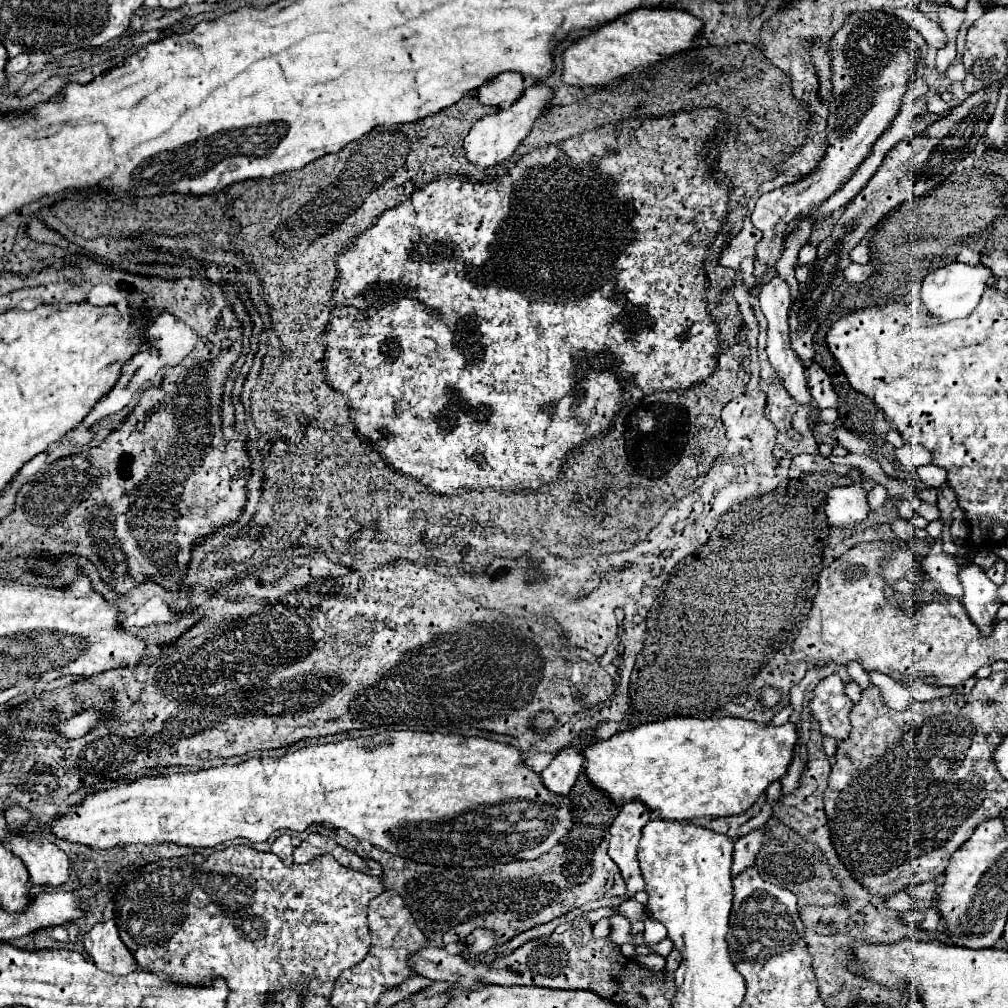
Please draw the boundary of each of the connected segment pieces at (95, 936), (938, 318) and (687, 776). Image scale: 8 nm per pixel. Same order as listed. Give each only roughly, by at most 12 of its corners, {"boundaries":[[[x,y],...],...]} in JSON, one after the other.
{"boundaries":[[[113,920],[93,926],[83,946],[103,972],[125,976],[137,962]],[[951,262],[923,278],[931,322],[965,318],[991,270]],[[667,718],[595,740],[589,782],[661,820],[749,810],[797,730]]]}

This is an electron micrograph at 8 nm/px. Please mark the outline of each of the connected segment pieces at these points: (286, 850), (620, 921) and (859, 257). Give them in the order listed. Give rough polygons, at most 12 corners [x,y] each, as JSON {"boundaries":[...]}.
{"boundaries":[[[289,834],[279,836],[271,852],[287,866],[293,864],[293,844]],[[619,914],[611,916],[615,944],[631,942],[631,922]],[[865,244],[849,252],[851,262],[865,264],[869,260],[869,248]]]}

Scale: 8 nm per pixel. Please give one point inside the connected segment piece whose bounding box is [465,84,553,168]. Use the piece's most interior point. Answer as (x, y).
(494, 138)

